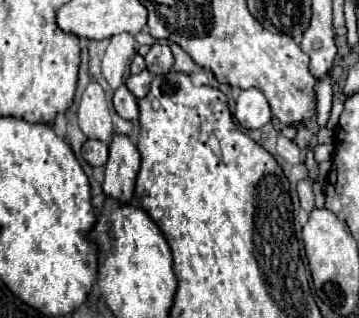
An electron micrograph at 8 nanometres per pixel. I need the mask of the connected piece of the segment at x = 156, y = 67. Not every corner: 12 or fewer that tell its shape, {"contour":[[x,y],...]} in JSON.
{"contour":[[153,45],[145,55],[153,75],[169,73],[175,63],[169,45]]}

